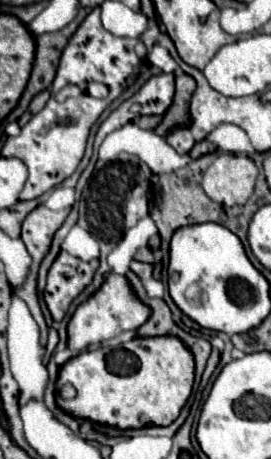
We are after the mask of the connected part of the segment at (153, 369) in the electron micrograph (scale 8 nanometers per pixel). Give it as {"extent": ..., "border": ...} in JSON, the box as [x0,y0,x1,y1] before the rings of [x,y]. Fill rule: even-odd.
{"extent":[58,336,194,428],"border":[[[156,336],[156,338],[134,338],[118,346],[98,346],[84,350],[78,356],[70,358],[62,368],[58,382],[68,382],[76,388],[72,400],[58,400],[58,408],[74,418],[86,418],[96,424],[106,424],[112,428],[144,428],[144,426],[168,426],[174,422],[186,404],[192,382],[194,382],[194,358],[190,350],[174,336]]]}

